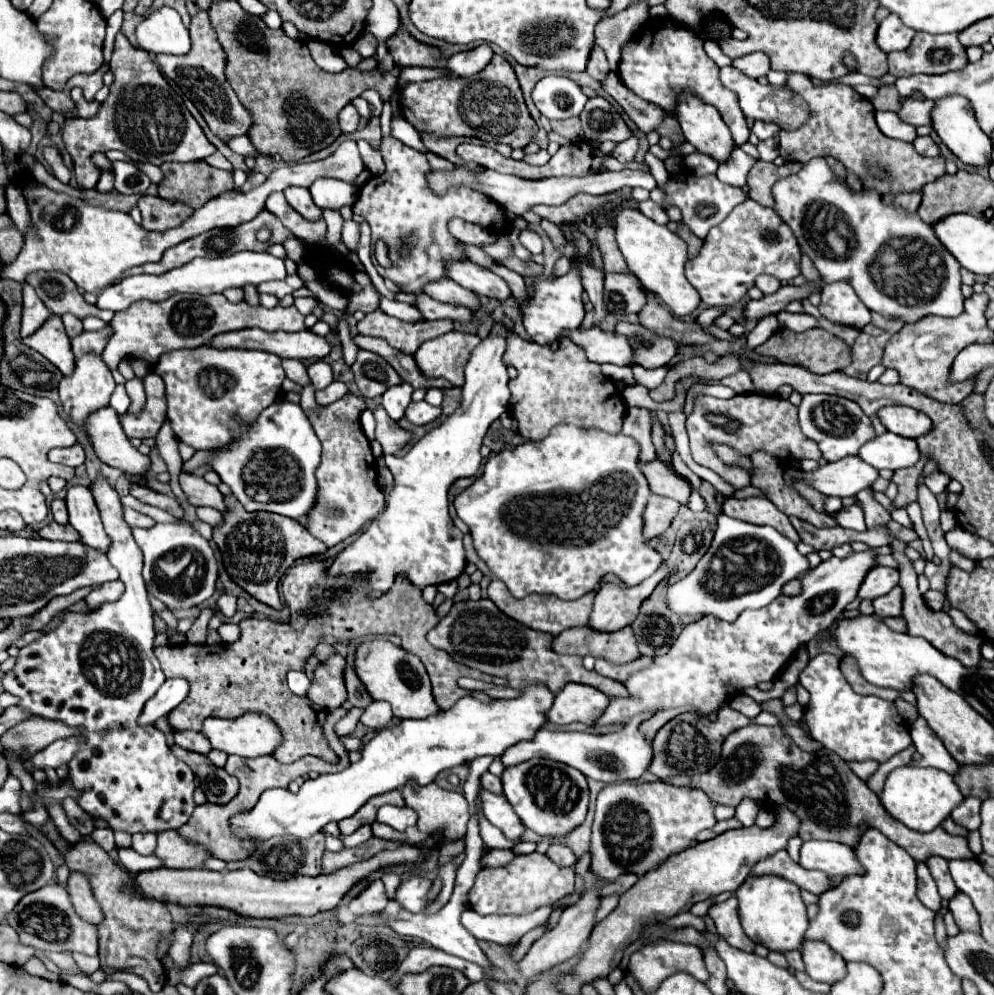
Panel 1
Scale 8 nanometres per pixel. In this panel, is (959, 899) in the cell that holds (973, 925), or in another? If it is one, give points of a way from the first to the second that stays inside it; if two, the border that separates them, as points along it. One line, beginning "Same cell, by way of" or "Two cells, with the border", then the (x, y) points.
Same cell, by way of (960, 913)

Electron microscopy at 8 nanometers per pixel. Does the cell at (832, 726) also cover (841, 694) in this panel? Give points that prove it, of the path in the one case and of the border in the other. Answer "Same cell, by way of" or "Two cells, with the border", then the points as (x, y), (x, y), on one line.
Same cell, by way of (849, 711)

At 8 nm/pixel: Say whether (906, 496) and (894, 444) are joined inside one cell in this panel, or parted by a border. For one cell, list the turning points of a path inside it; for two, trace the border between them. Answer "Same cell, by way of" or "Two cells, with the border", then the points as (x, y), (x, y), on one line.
Two cells, with the border (895, 472), (899, 469), (912, 467), (912, 464), (917, 464), (920, 461), (920, 456), (922, 455)

